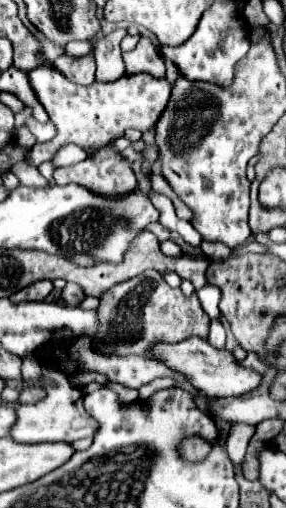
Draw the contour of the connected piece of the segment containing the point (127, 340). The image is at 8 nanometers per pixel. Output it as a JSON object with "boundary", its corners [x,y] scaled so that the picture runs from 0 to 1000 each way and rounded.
{"boundary":[[[514,531],[458,551],[416,555],[346,583],[346,642],[325,657],[325,689],[360,701],[521,701],[549,677],[619,677],[668,661],[731,661],[731,622],[696,602],[696,587],[640,583],[633,567],[598,567],[549,531]]]}

